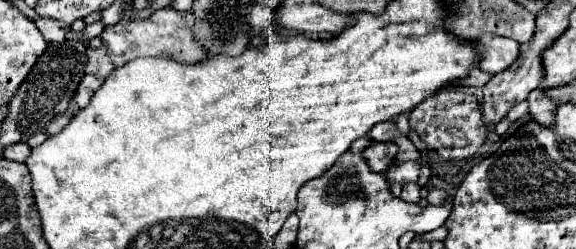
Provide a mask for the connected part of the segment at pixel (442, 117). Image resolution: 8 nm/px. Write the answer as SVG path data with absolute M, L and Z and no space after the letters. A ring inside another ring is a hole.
M458 88L442 90L440 94L434 94L432 98L424 100L420 106L416 106L410 112L410 128L414 132L418 132L418 136L422 138L422 142L426 144L426 148L430 152L434 152L438 158L448 158L448 160L470 158L484 144L486 132L488 132L476 98L470 94L464 94ZM468 136L478 136L480 142L466 144L466 146L452 146L458 138L460 138L460 142L464 142L464 138L468 138Z

